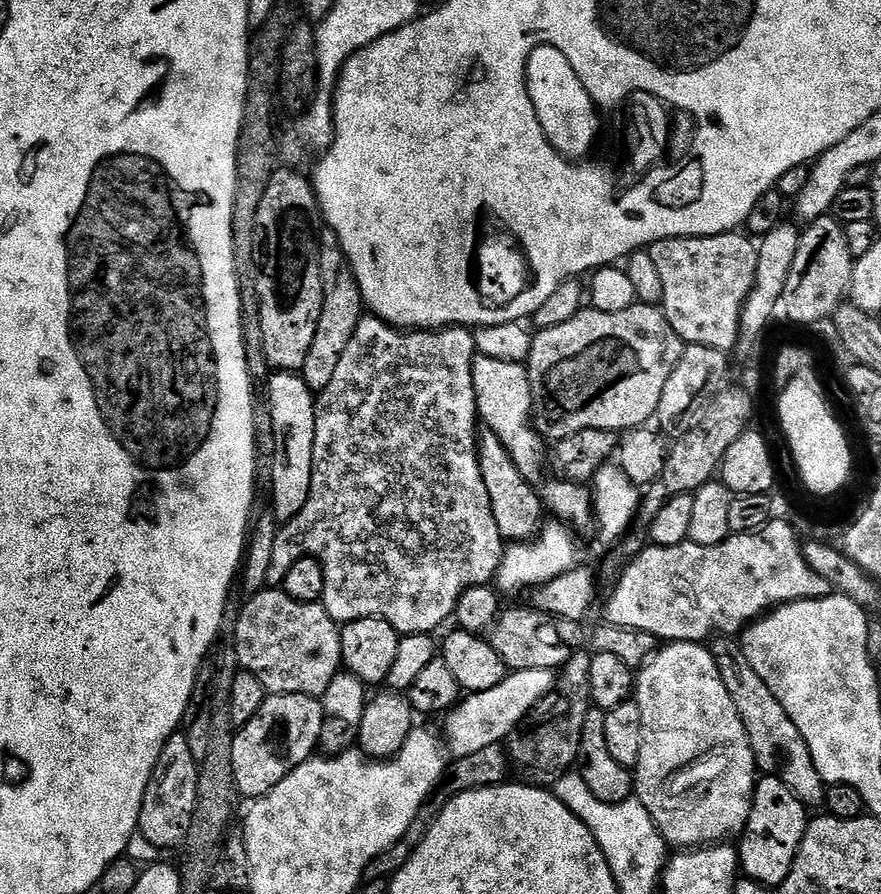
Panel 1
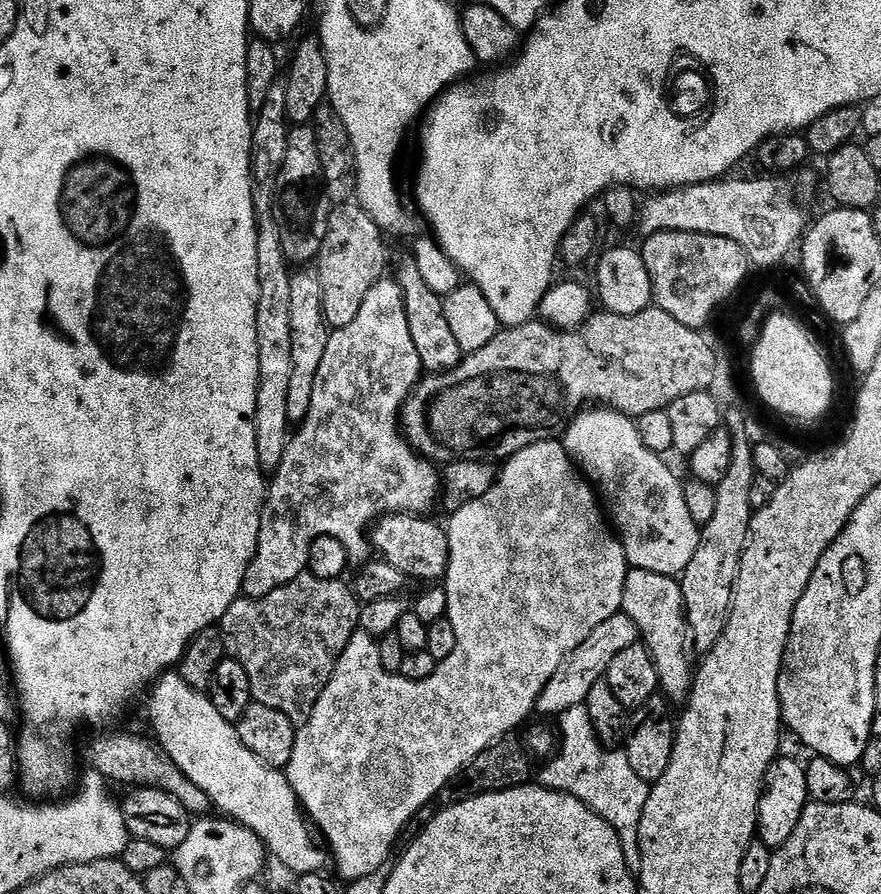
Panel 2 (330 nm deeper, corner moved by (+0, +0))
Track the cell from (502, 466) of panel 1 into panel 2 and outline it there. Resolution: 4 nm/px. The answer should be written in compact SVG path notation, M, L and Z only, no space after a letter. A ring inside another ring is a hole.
M406 258L400 264L400 269L394 273L396 285L402 290L402 298L406 306L406 323L410 325L410 338L414 338L414 350L418 350L421 369L428 374L439 374L454 370L463 362L465 352L462 346L458 346L458 341L454 339L454 334L450 331L450 326L446 323L446 310L444 309L444 297L439 296L430 287L426 286L425 279L422 278L421 271L412 258Z

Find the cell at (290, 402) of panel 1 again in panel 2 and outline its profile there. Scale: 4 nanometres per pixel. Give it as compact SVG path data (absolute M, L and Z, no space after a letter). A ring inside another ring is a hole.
M296 270L292 272L290 282L290 342L294 345L294 374L290 374L290 402L288 403L289 421L299 422L310 410L310 394L314 390L314 378L318 374L318 366L322 362L322 354L326 354L326 342L330 329L322 314L322 282L315 271Z

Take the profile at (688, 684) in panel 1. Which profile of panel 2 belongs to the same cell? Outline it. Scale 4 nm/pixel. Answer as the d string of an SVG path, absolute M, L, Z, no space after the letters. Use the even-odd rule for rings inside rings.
M632 568L622 594L622 612L630 618L630 622L634 622L639 639L654 658L659 691L669 701L687 701L688 694L692 691L694 664L688 661L690 633L688 620L684 616L684 599L679 579Z

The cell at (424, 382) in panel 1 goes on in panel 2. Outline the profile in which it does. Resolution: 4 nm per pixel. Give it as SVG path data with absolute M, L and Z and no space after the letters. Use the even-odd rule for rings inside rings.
M395 279L379 280L374 286L374 290L370 290L370 294L366 294L366 302L362 302L362 310L358 310L354 322L350 322L350 326L335 329L329 335L326 342L326 354L322 354L322 362L319 364L318 374L314 378L314 390L310 394L310 410L304 419L299 421L297 428L300 429L297 432L295 429L291 433L286 446L286 454L282 454L282 462L276 467L276 471L271 473L270 483L266 488L264 510L260 513L258 546L250 566L246 570L242 589L243 595L250 598L262 598L266 594L270 594L270 590L278 590L278 586L286 586L286 582L305 575L310 558L310 546L314 542L314 538L322 538L323 536L338 538L338 542L342 542L342 546L346 546L349 561L353 565L359 566L369 559L370 540L368 535L377 520L385 516L428 514L431 513L428 511L432 507L437 507L442 487L441 473L433 461L423 459L420 453L410 447L408 441L404 439L404 433L400 427L400 414L403 406L408 401L408 395L412 393L421 379L420 359L418 358L418 350L414 350L414 338L410 338L410 325L406 323L406 306L402 298L402 290L396 285Z

